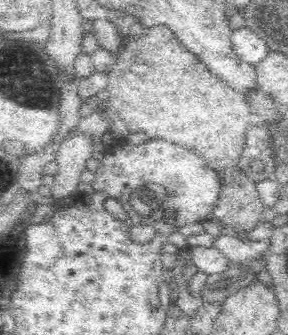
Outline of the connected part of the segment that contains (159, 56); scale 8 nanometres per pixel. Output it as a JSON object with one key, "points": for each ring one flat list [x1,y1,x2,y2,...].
{"points":[[157,25,157,27,153,26,149,29,151,33,149,35,145,35,145,37,129,37,129,39,125,39,123,41,123,49,119,51,119,57,115,59,115,77,119,79,119,83,117,83,117,91,111,99,109,99,109,105,117,111,117,115,119,115,119,121,123,121,125,123,125,127,120,127,120,129,127,129,127,133,146,133,151,140,163,140,169,143,177,143,177,145,181,145,181,147,189,147,189,149,195,149,211,167,213,170,217,171,221,174,221,179,226,183,225,189,218,201,218,206,215,207,211,216,218,218,223,224,228,227,227,231,232,232,234,230,250,232,254,227,256,227,257,223,259,223,261,219,261,212,265,209,263,204,261,203,261,198,259,193,255,191,255,183,253,181,249,181,247,177,241,172,241,170,237,170,237,159,241,157,241,151,243,151,243,147,245,147,245,135,247,135,247,127,249,127,249,107,247,107,247,103,245,103,245,99,241,97,241,95,237,95,237,93,233,93,225,83,221,83,221,79,217,79,217,77,213,77,201,63,199,63,199,59,195,57,195,55,191,55,181,43,179,43,179,39,167,29,167,27,161,27,161,25]]}

